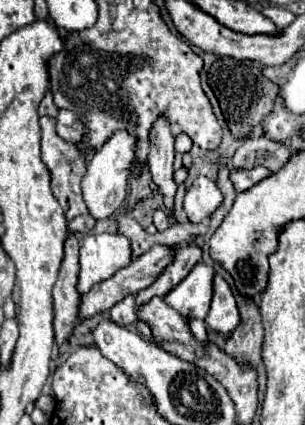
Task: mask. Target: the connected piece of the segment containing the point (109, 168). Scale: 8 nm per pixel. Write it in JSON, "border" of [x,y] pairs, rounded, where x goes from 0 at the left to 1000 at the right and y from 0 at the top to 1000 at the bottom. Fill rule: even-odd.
{"border":[[[380,308],[295,374],[289,402],[269,426],[269,449],[275,449],[275,473],[289,482],[289,496],[308,515],[348,515],[361,511],[413,468],[413,431],[426,416],[426,393],[446,369],[446,341],[452,322],[407,308]]]}

